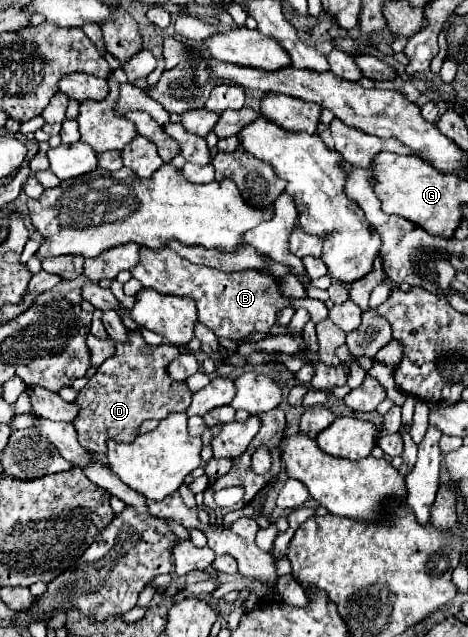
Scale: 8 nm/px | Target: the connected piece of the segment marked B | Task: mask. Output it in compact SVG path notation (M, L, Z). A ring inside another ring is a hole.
M140 249L140 263L130 271L144 287L156 289L162 295L180 295L192 297L198 307L198 319L216 337L226 337L232 341L242 341L250 333L266 333L276 323L276 313L284 307L304 307L308 309L310 319L320 323L328 317L328 309L322 301L316 299L286 299L282 297L274 277L260 271L236 271L224 273L204 265L194 265L176 255L172 249Z

